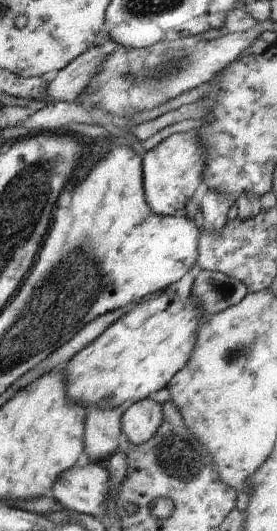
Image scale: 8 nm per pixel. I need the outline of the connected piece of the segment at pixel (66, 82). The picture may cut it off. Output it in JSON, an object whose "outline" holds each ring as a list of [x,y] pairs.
{"outline":[[[103,27],[97,32],[89,47],[82,51],[73,61],[53,75],[47,77],[47,90],[42,100],[49,102],[75,102],[88,82],[89,76],[94,74],[101,65],[102,59],[122,45],[116,44]]]}

